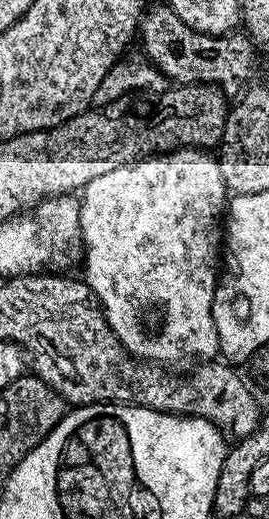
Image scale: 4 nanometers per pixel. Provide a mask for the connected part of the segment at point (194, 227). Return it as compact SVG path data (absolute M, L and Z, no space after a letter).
M178 149L175 153L162 153L155 157L148 157L133 165L106 171L106 175L98 175L98 179L84 186L82 196L79 198L80 240L82 250L84 249L83 280L88 282L88 286L92 288L94 295L100 301L110 331L114 331L114 335L120 340L127 353L131 353L133 357L144 363L159 363L161 366L176 365L179 361L190 360L191 357L212 359L215 358L212 356L220 353L218 331L214 327L212 308L214 307L214 291L218 284L218 270L222 265L222 222L226 217L226 202L229 200L230 192L223 183L217 158L212 155L207 157L208 155L207 152L198 149Z

